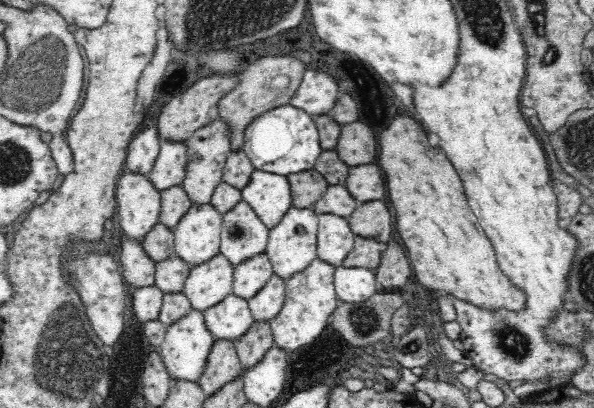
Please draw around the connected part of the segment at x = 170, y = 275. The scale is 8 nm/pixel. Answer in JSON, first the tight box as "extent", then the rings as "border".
{"extent":[155,255,190,295],"border":[[[174,255],[155,264],[155,286],[164,295],[182,292],[189,275],[190,267],[187,263]]]}

